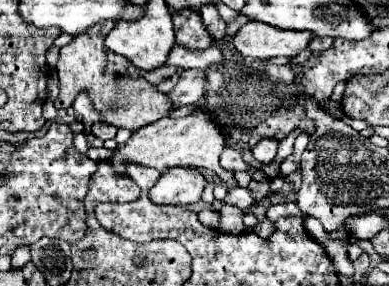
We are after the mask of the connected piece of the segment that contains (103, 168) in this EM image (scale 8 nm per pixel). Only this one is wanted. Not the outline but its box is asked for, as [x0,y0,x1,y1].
[85,162,139,212]

